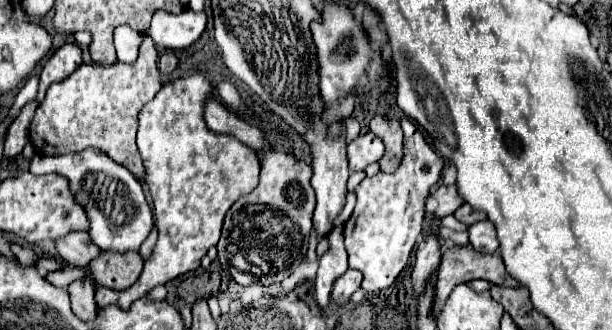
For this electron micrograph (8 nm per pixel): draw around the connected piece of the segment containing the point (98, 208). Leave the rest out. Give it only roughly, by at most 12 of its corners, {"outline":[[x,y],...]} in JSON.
{"outline":[[98,148],[34,154],[86,208],[100,250],[138,252],[154,228],[142,184]]}

